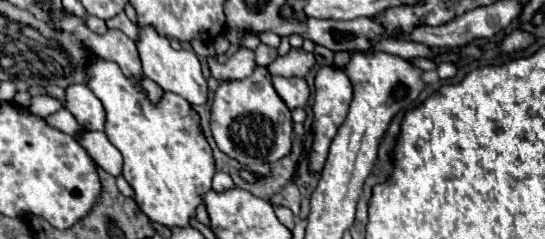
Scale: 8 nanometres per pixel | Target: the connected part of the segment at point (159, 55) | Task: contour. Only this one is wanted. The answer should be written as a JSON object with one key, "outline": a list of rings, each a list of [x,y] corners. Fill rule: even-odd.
{"outline":[[[138,25],[136,47],[138,47],[142,71],[146,77],[156,81],[164,91],[170,91],[170,93],[184,97],[190,105],[204,105],[206,103],[208,87],[206,87],[206,79],[202,77],[200,61],[198,61],[194,51],[184,51],[184,49],[176,51],[170,47],[166,37],[156,33],[154,27],[140,27],[140,25]]]}

